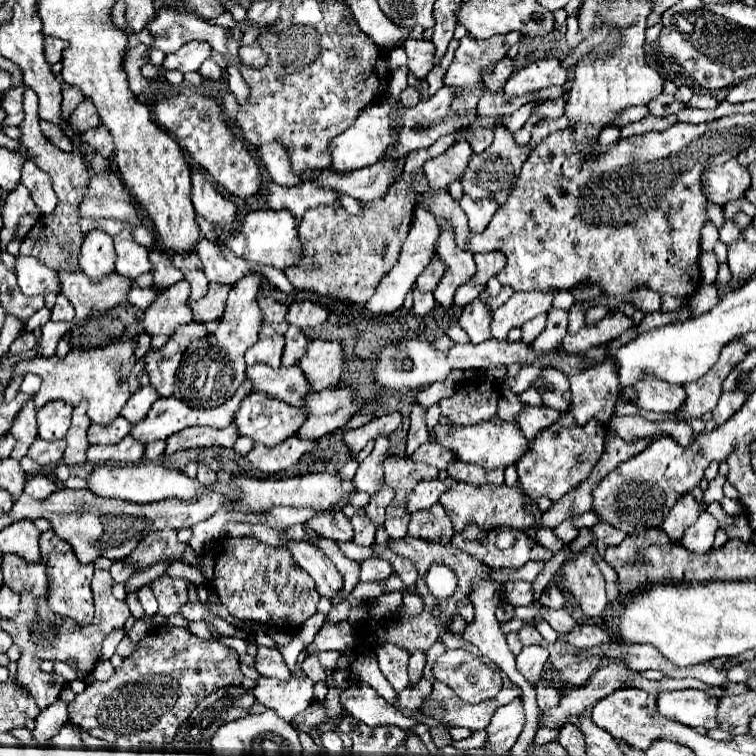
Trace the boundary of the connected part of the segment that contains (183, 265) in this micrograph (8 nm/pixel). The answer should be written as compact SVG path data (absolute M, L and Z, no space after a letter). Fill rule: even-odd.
M192 252L192 254L188 254L186 258L176 256L176 258L174 258L174 264L176 264L176 268L180 268L180 270L184 272L186 280L190 282L190 288L192 288L190 300L202 298L202 296L208 292L208 282L206 282L206 276L204 276L200 258Z

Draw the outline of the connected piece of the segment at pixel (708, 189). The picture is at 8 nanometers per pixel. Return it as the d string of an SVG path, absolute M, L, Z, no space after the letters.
M730 160L724 166L710 166L702 174L702 190L708 200L718 206L744 198L744 190L750 186L750 174L738 160Z

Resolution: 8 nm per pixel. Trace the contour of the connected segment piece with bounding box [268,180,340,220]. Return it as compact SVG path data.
M310 180L302 182L300 186L294 188L284 188L272 184L270 194L268 194L268 206L274 210L288 210L292 212L298 220L304 216L306 210L316 208L316 206L340 206L340 198L332 190L320 190L318 186L312 186Z

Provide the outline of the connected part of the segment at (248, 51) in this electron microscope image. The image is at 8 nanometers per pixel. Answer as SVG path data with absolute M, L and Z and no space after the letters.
M254 42L252 46L242 46L242 48L240 48L240 60L242 60L242 64L246 64L246 66L262 68L262 66L266 64L266 54L260 50L258 42Z

